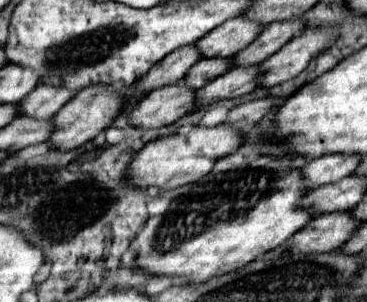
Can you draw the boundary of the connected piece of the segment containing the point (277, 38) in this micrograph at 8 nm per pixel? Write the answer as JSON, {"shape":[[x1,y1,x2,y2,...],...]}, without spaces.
{"shape":[[279,21,279,23,271,23,271,25,265,27,263,33,259,33,257,41,251,47,241,49,233,57,233,65,243,65,243,67,259,65,269,55,273,55,285,41,293,39,301,31,303,31,303,21]]}

